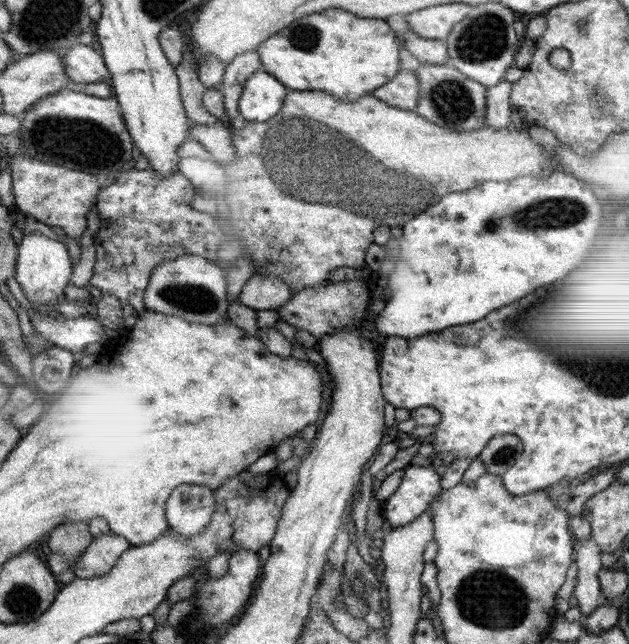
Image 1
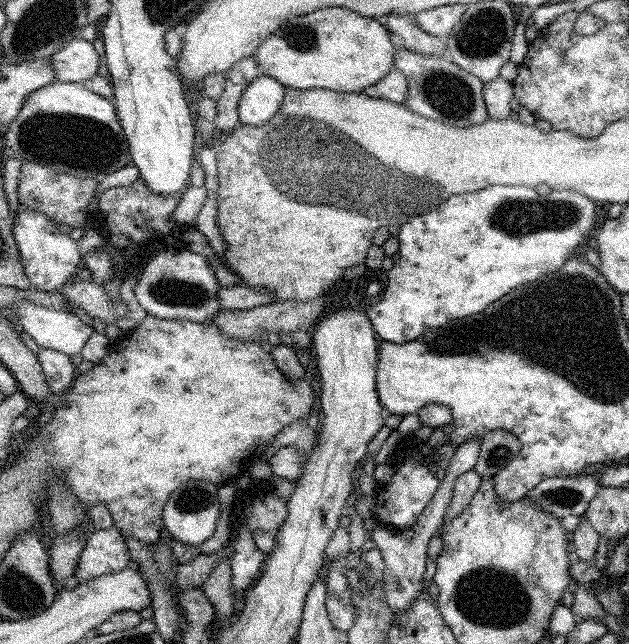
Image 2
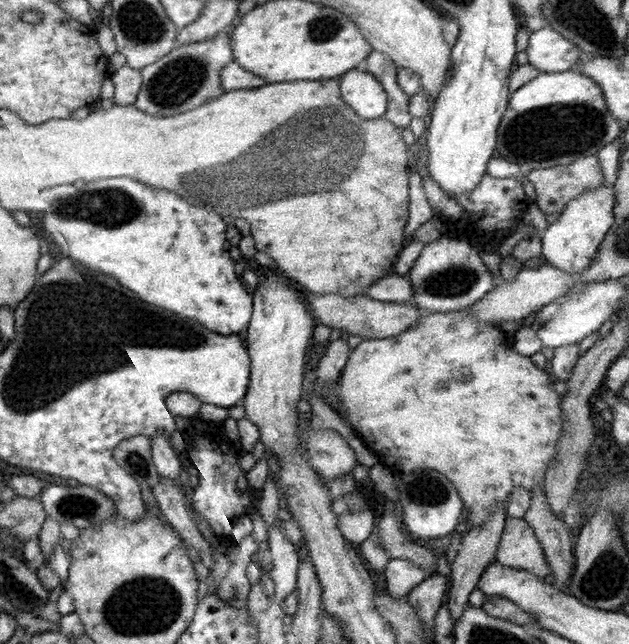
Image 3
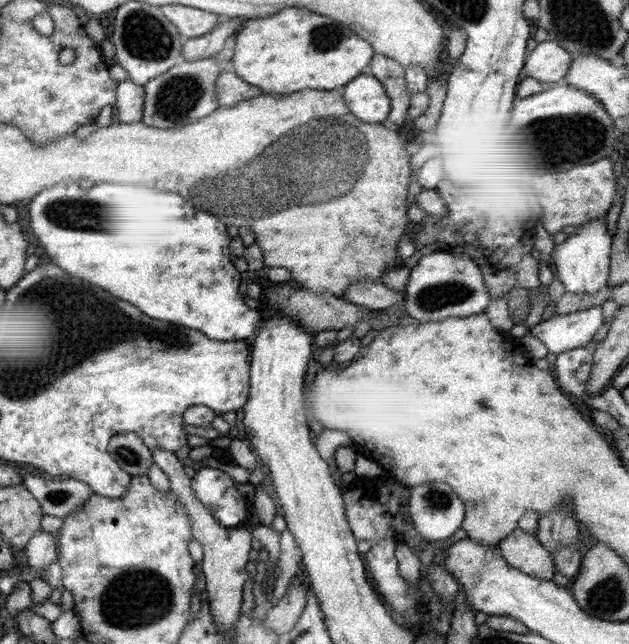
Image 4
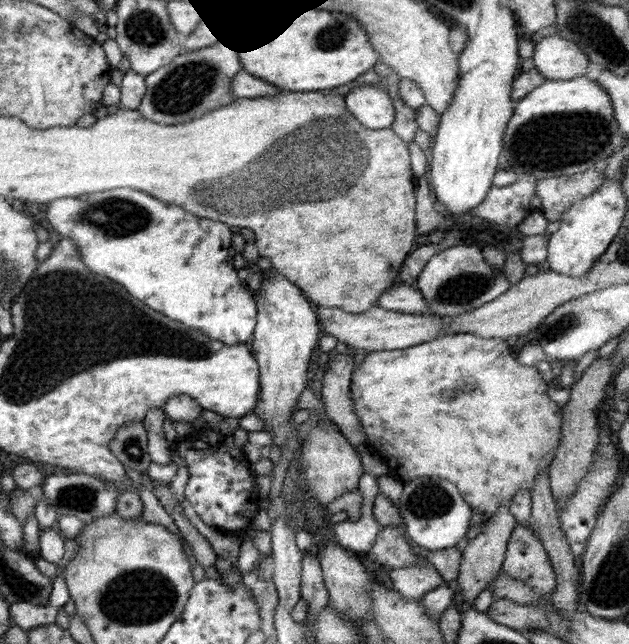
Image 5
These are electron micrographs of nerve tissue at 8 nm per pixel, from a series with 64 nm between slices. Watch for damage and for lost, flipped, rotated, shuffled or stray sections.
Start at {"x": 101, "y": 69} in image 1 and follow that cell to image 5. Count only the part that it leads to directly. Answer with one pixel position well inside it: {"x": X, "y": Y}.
{"x": 554, "y": 58}

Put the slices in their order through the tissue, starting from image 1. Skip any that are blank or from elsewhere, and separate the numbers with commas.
1, 4, 2, 3, 5

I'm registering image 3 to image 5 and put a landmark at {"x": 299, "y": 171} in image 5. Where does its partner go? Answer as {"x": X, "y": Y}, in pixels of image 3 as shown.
{"x": 294, "y": 162}

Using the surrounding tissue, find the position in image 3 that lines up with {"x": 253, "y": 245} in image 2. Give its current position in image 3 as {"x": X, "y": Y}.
{"x": 370, "y": 236}

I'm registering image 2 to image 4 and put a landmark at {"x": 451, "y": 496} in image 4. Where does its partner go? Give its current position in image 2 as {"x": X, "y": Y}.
{"x": 177, "y": 496}

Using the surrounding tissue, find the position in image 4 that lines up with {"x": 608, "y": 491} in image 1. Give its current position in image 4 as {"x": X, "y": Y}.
{"x": 20, "y": 491}

